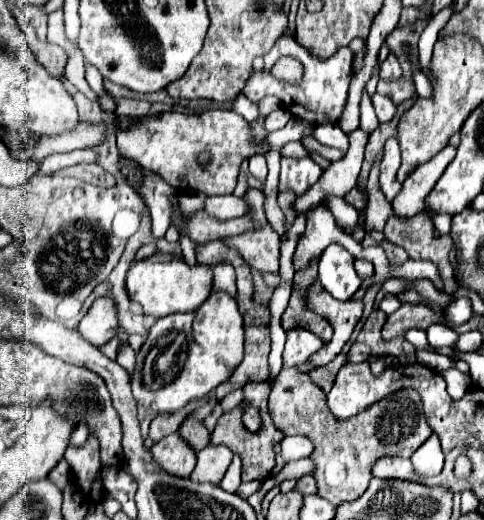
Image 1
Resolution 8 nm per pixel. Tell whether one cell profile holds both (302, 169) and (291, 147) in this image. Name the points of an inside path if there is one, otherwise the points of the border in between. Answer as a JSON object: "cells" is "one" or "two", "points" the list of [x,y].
{"cells":"two","points":[[281,157],[287,156],[301,159],[310,158]]}

